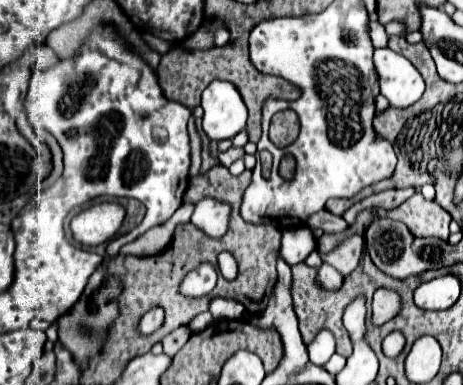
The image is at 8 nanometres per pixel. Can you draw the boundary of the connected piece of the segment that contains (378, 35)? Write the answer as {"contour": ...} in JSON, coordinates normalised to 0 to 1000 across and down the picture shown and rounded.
{"contour":[[[816,57],[795,62],[795,94],[799,94],[808,125],[829,125],[834,119],[834,83],[829,83],[829,68],[821,68]]]}

